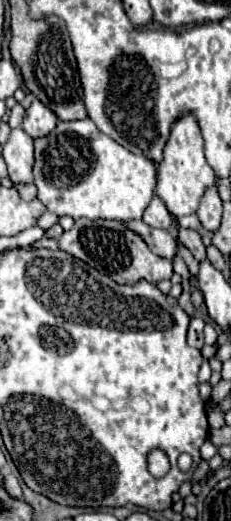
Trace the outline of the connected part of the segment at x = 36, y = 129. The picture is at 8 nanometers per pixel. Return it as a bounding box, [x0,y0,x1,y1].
[23,100,57,138]

